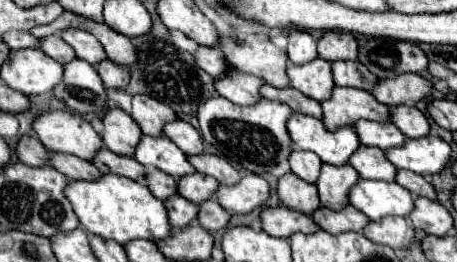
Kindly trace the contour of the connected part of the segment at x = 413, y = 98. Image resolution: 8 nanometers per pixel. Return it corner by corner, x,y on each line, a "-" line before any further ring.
398,74
394,78
378,78
378,84
372,88
372,96
390,108
428,100
430,92
432,84
418,74

